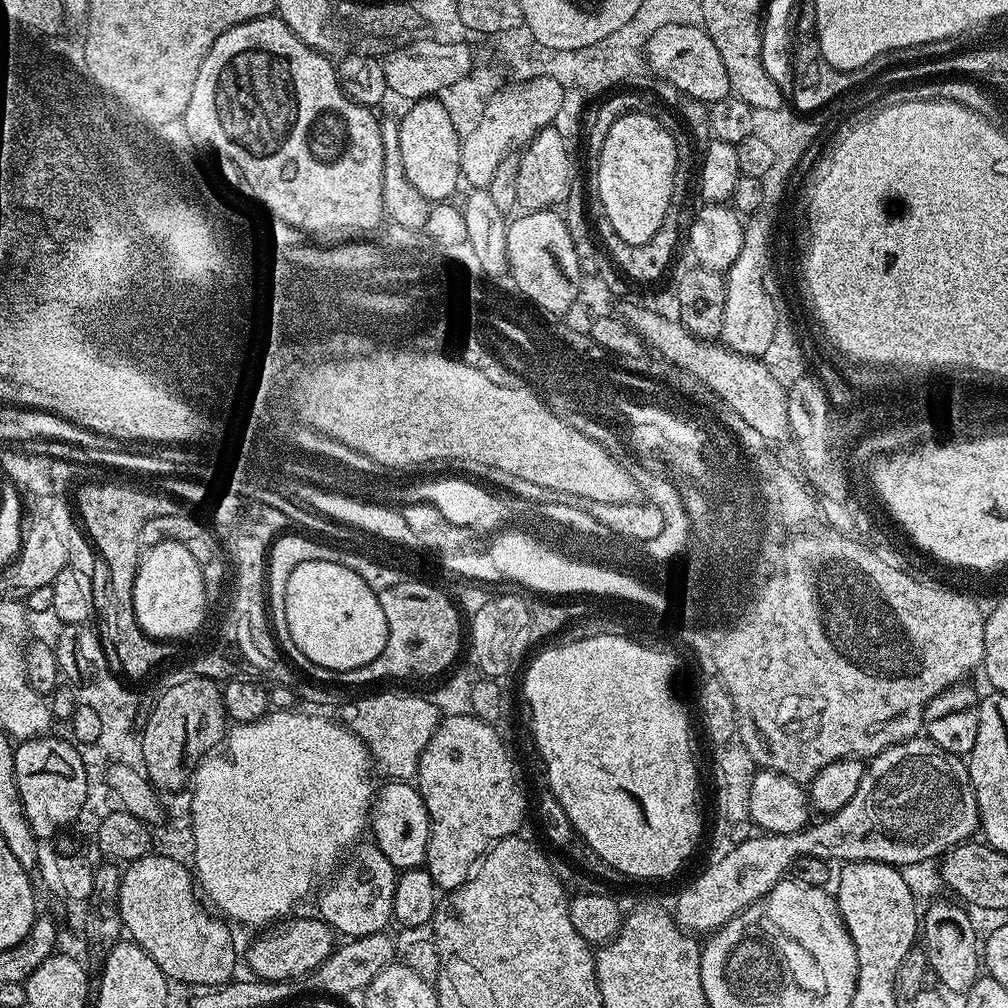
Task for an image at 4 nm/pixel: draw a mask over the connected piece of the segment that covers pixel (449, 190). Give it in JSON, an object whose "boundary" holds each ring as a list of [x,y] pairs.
{"boundary":[[[429,98],[426,100],[417,100],[407,105],[408,113],[404,117],[399,117],[398,123],[400,129],[398,130],[398,146],[402,150],[402,166],[406,166],[406,178],[410,178],[411,184],[414,185],[414,190],[418,190],[418,194],[425,196],[430,202],[447,201],[452,198],[452,195],[456,192],[456,187],[461,187],[462,177],[460,175],[460,146],[462,143],[462,137],[455,132],[453,123],[450,120],[450,114],[448,113],[448,105],[444,103],[440,98]]]}

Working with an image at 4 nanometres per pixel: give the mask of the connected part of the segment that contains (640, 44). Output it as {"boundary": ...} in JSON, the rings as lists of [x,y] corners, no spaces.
{"boundary":[[[646,14],[642,18],[632,20],[626,33],[615,32],[593,46],[584,46],[579,50],[551,51],[548,58],[548,72],[563,90],[563,104],[558,120],[564,137],[574,140],[578,132],[573,127],[576,124],[578,112],[582,111],[587,102],[594,96],[610,87],[632,77],[635,68],[642,64],[642,51],[647,40],[648,31],[654,26],[653,19]]]}

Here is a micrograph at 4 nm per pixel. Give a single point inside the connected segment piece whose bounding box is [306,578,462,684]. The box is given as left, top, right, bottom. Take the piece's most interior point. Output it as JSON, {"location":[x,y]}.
{"location":[424,633]}

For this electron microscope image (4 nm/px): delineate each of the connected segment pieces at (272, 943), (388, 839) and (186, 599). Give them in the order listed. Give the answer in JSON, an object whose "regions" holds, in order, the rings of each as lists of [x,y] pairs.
{"regions":[[[[313,918],[313,920],[296,919],[289,919],[263,934],[257,935],[260,937],[253,942],[252,949],[248,952],[248,964],[256,971],[253,973],[257,977],[265,980],[292,982],[315,970],[331,955],[334,949],[332,929],[319,918]]],[[[388,782],[384,789],[375,793],[370,809],[370,836],[377,848],[390,858],[398,870],[425,867],[428,858],[428,839],[432,837],[432,823],[426,810],[426,802],[420,797],[419,787],[408,782]]],[[[162,542],[147,549],[140,557],[140,569],[134,582],[132,601],[136,621],[141,629],[164,636],[191,631],[200,624],[202,587],[200,564],[194,562],[194,554],[178,542]]]]}

